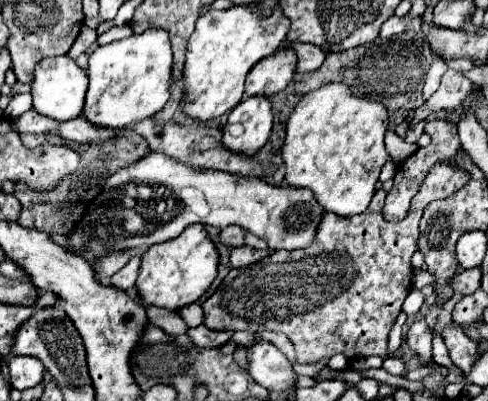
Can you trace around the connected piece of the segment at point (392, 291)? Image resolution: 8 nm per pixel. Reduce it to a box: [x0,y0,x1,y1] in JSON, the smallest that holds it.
[203,164,465,364]

